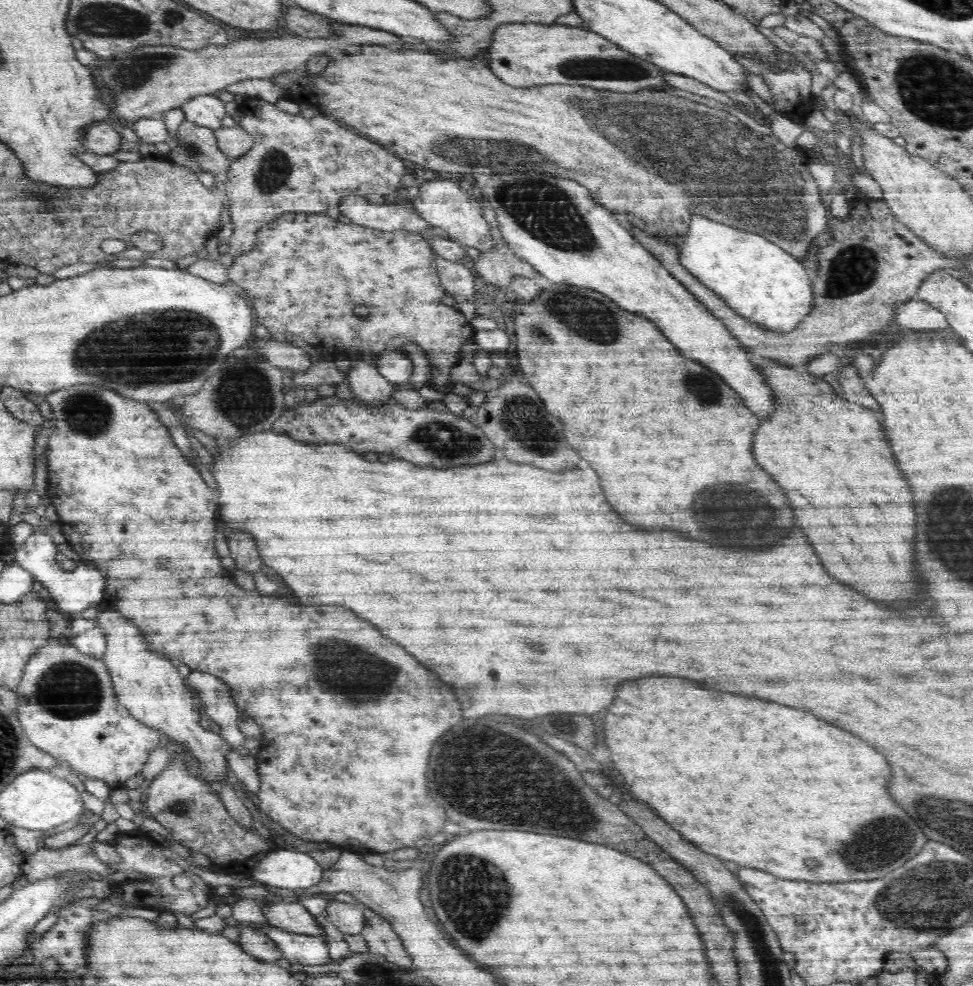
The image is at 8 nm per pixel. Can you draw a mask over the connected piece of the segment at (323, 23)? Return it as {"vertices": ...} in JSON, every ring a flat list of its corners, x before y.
{"vertices":[[286,6,281,17,283,26,294,30,304,38,327,37,329,35,329,18,319,17,300,7]]}

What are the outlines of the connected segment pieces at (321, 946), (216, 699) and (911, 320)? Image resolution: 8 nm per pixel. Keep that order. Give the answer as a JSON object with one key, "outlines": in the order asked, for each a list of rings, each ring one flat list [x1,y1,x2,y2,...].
{"outlines":[[[250,925,253,930,269,936,282,952,282,957,291,964,330,966,332,962,329,946,320,937,291,933,271,925]],[[192,670,188,682,198,690,200,705,211,720,221,728,220,737,229,744,232,752,248,755,247,736,239,729,237,704,232,699,230,687,213,673]],[[912,298,905,304,900,304,896,308,893,319,898,326,910,328,914,332,944,330,949,326,949,321,942,312,918,298]]]}

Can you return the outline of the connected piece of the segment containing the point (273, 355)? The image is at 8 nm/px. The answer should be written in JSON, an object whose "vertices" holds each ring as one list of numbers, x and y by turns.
{"vertices":[[254,338,250,343,258,354,263,354,270,365,296,373,307,372,313,364,310,355,288,343,260,340]]}

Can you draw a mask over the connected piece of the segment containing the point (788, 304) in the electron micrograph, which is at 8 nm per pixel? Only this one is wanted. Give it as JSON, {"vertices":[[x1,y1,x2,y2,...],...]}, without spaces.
{"vertices":[[692,216,679,252,681,264,688,272,713,289,717,296,724,297,730,308,757,321,762,328,776,333,791,332,812,311,806,268,768,237,709,217]]}

